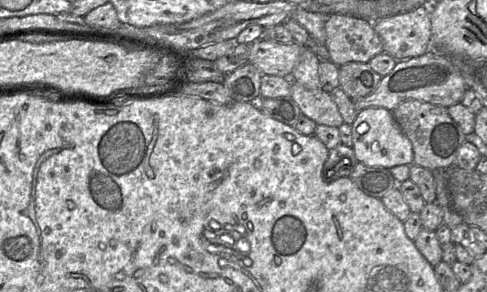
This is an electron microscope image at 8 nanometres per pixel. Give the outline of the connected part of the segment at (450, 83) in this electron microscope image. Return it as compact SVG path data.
M428 50L421 56L399 60L387 75L381 78L377 88L370 94L354 100L357 111L367 107L383 107L393 111L407 100L419 100L431 104L449 107L461 103L467 89L460 73L451 64L448 57L435 50Z

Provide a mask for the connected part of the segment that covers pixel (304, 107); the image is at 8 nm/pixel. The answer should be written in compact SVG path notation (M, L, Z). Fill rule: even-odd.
M292 82L290 96L298 105L302 114L317 124L338 128L344 123L330 93L322 89L310 90L296 82Z

